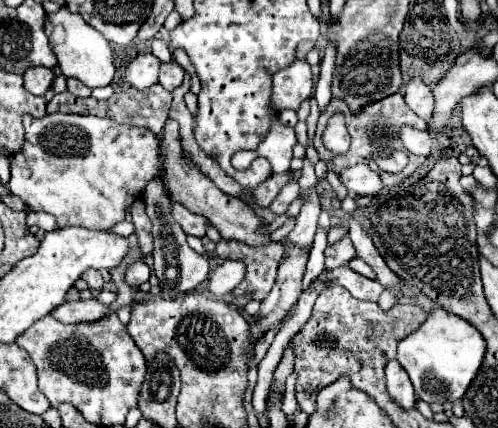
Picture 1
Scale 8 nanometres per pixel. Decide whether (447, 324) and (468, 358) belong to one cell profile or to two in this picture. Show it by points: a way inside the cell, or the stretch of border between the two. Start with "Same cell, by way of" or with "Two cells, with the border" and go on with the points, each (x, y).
Same cell, by way of (464, 341)

